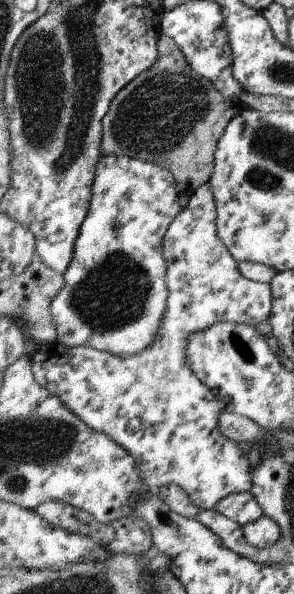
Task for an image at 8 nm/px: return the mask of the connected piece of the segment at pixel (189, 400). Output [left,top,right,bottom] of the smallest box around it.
[36,183,273,510]

